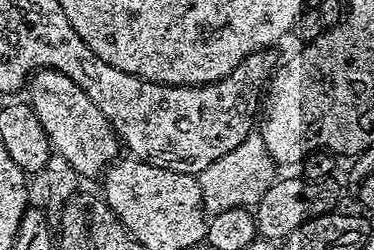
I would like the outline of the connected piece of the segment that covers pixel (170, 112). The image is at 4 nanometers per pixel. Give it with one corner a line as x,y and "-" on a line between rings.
270,50
250,54
231,74
218,82
209,82
206,86
164,86
161,82
145,82
135,74
120,72
120,68
112,68
112,64
100,60
100,64
104,65
88,64
88,80
82,80
78,87
109,120
114,133
124,143
125,149
127,146
131,150
127,151
137,161
152,160
156,168
197,176
204,168
208,168
208,164
220,160
220,156
228,156
228,152
232,152
232,148
236,148
236,144
243,142
255,129
260,99
275,69
272,55

